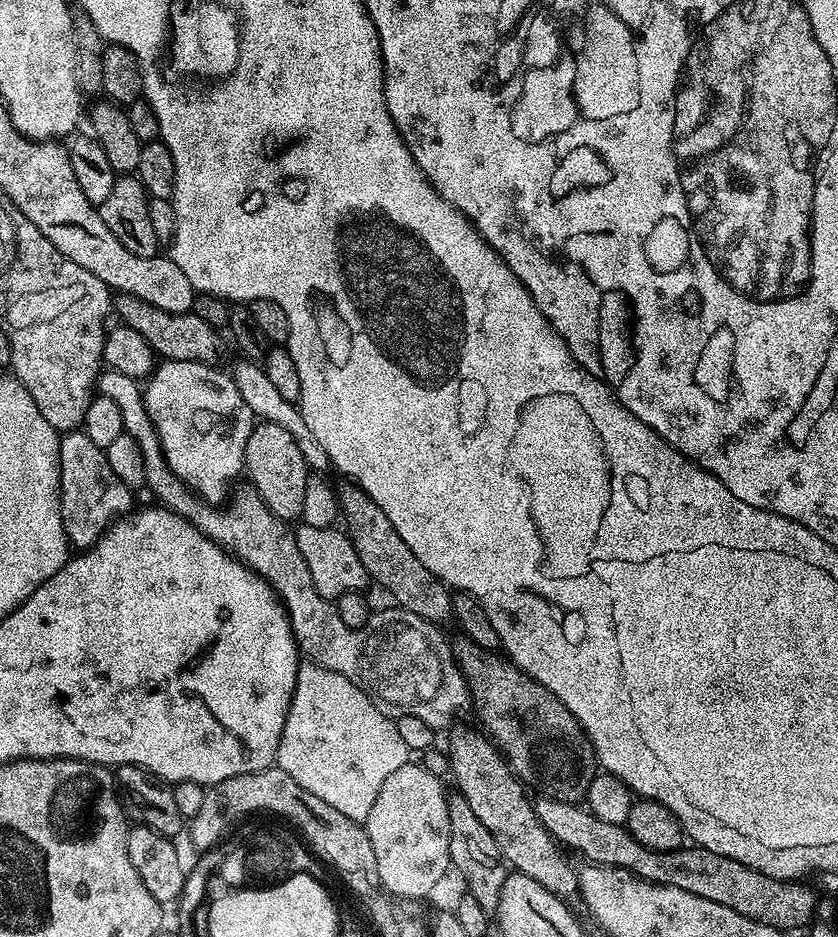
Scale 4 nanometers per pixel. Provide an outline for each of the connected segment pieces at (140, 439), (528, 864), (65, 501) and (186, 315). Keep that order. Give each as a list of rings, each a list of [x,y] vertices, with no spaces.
[[[104,370],[101,371],[96,381],[95,391],[99,395],[110,398],[113,402],[118,402],[118,411],[122,414],[122,426],[125,433],[130,438],[134,438],[134,442],[138,442],[138,450],[142,450],[144,483],[147,491],[152,491],[160,499],[157,501],[163,507],[186,518],[203,536],[210,537],[221,548],[231,552],[236,559],[241,560],[245,566],[259,574],[275,590],[276,597],[283,602],[285,610],[288,611],[288,621],[292,626],[296,647],[307,659],[326,666],[326,670],[334,670],[334,674],[342,674],[342,678],[350,678],[350,682],[354,682],[354,686],[358,686],[358,690],[366,693],[386,715],[393,718],[398,716],[422,718],[422,722],[426,722],[426,726],[443,730],[444,727],[447,729],[453,723],[451,720],[455,718],[456,712],[462,711],[466,706],[469,707],[468,680],[456,662],[453,645],[450,640],[448,644],[447,638],[436,629],[439,627],[433,621],[408,612],[405,608],[391,606],[392,608],[384,608],[381,612],[379,609],[373,614],[363,630],[346,626],[346,622],[342,622],[342,618],[338,618],[335,603],[322,598],[322,594],[318,594],[318,590],[314,586],[314,578],[310,578],[310,569],[306,567],[306,561],[302,558],[302,553],[298,551],[296,534],[290,527],[289,521],[278,519],[268,509],[266,502],[262,502],[262,498],[257,494],[255,488],[237,487],[223,506],[210,504],[207,500],[203,500],[201,496],[197,496],[192,489],[185,486],[182,478],[178,478],[178,474],[174,474],[174,470],[170,470],[164,457],[162,442],[148,417],[148,411],[144,405],[144,394],[137,380],[126,374]]]
[[[455,728],[451,729],[452,737],[449,738],[448,744],[446,743],[446,751],[449,760],[452,761],[451,779],[456,780],[457,786],[460,787],[457,788],[459,795],[464,796],[466,802],[470,802],[470,810],[474,810],[475,816],[482,821],[482,826],[486,826],[486,830],[490,830],[490,834],[494,834],[494,842],[498,842],[498,850],[515,871],[534,878],[534,882],[538,882],[538,886],[546,886],[546,890],[550,890],[550,894],[559,896],[561,900],[571,901],[571,896],[575,897],[578,892],[577,869],[575,867],[572,869],[571,862],[563,856],[565,853],[562,851],[561,845],[552,839],[546,826],[542,826],[536,813],[533,797],[527,796],[529,793],[526,791],[525,785],[516,777],[501,751],[493,743],[490,743],[483,735],[480,737],[476,732]]]
[[[82,430],[65,432],[60,438],[60,513],[62,526],[73,549],[87,550],[96,539],[121,516],[133,511],[133,489],[127,488],[110,470],[107,451],[94,442]]]
[[[125,292],[119,293],[114,300],[114,309],[123,320],[123,327],[138,330],[146,342],[150,342],[153,352],[164,360],[178,362],[198,362],[199,364],[215,365],[220,356],[220,335],[193,311],[167,312],[158,310],[158,306],[150,306],[142,298],[134,298]]]

